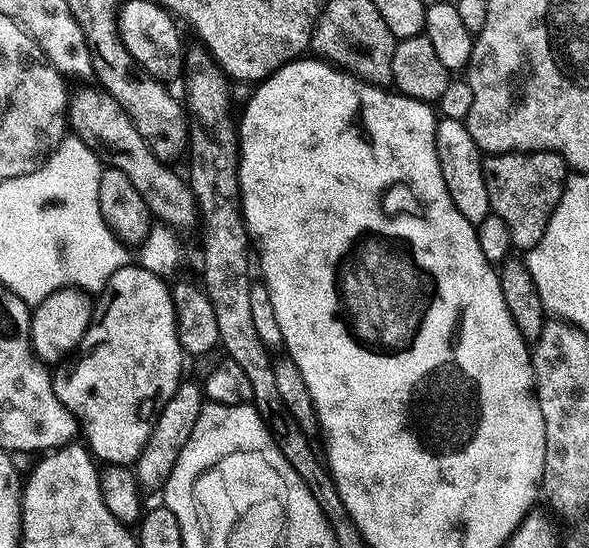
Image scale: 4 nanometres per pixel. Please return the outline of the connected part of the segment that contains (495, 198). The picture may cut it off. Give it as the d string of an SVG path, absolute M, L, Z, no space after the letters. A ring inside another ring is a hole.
M495 153L481 162L487 183L487 199L492 216L503 219L511 231L514 246L521 251L535 247L551 221L563 195L567 166L557 153Z

